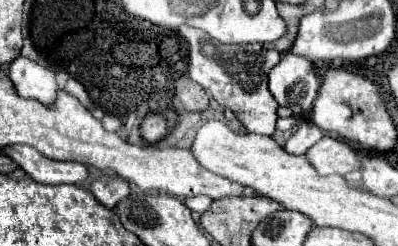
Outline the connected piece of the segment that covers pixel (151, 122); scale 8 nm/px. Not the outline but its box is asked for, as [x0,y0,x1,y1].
[141,115,167,143]

